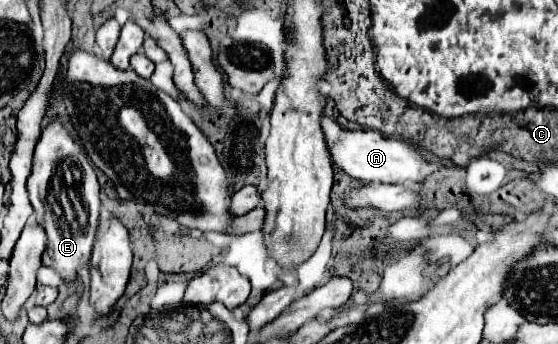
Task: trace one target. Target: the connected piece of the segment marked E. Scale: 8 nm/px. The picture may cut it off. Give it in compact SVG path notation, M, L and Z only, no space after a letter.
M51 120L41 132L35 146L33 172L27 180L29 200L37 212L37 222L47 232L47 248L43 264L55 268L63 280L73 282L77 270L89 264L97 218L99 218L99 182L85 154L85 148L75 142L59 120Z

